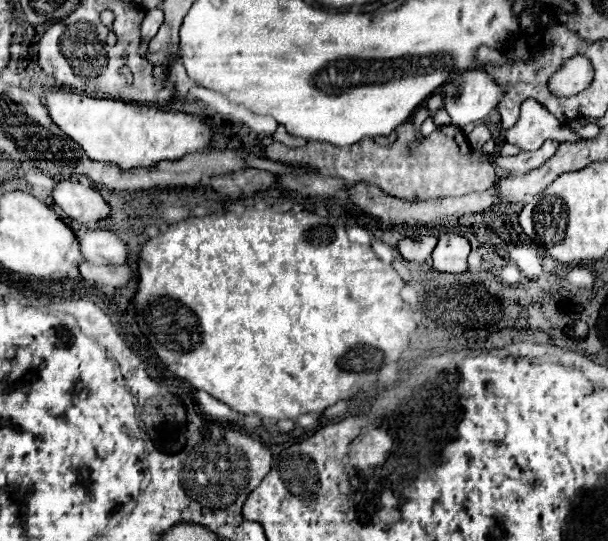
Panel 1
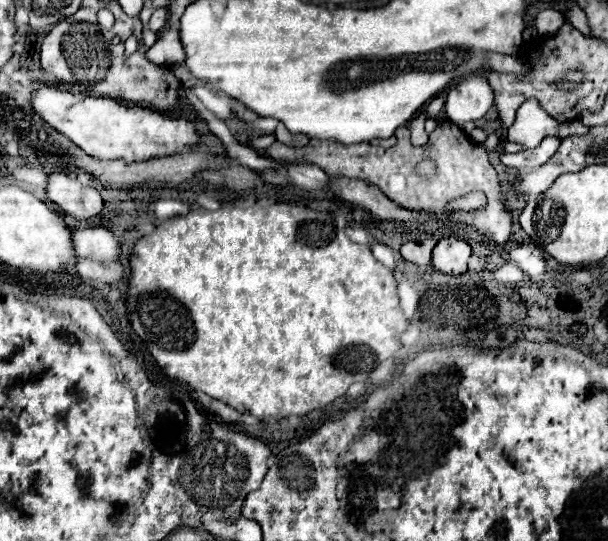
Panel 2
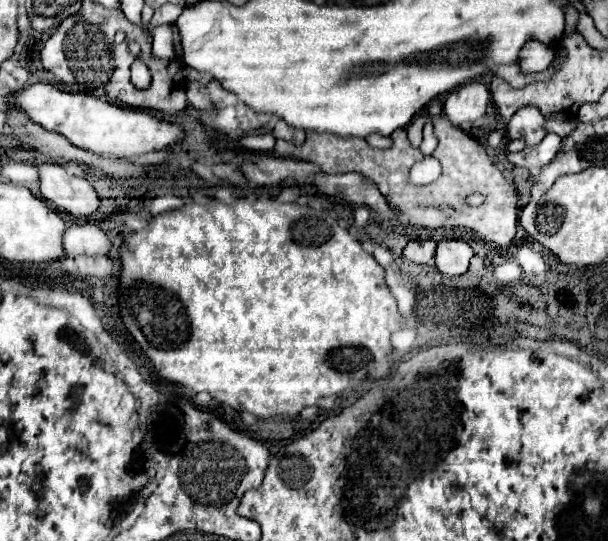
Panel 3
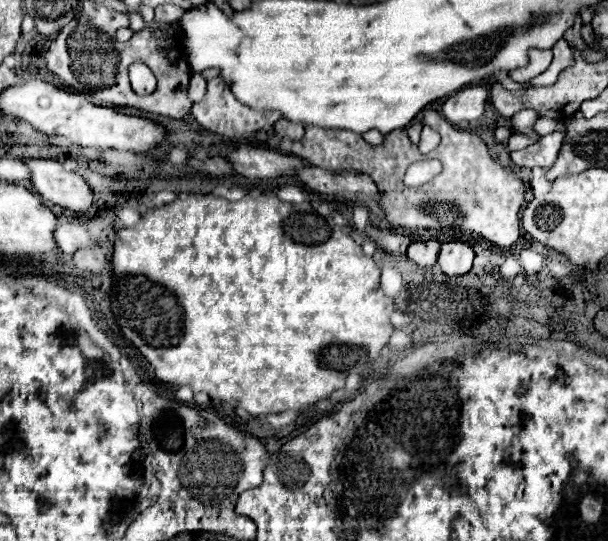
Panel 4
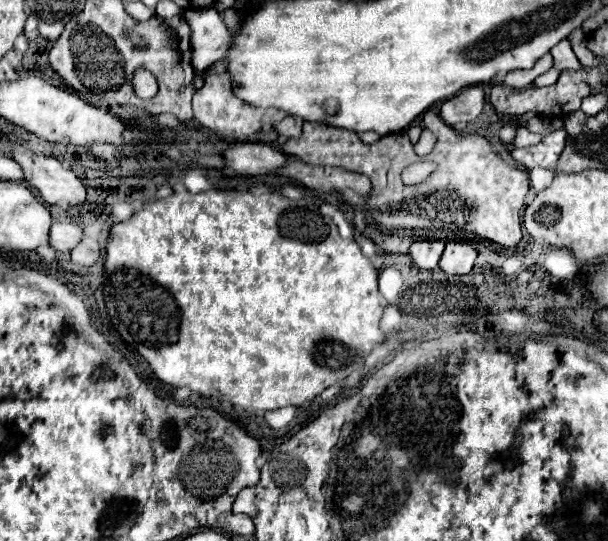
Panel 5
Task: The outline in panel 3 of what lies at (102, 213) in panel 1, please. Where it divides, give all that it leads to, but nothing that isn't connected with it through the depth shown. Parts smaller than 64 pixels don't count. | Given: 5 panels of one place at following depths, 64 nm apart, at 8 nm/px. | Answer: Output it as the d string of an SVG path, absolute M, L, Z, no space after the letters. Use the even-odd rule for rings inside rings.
M40 164L38 170L40 170L40 192L42 192L44 200L54 202L58 208L68 210L74 216L90 216L90 214L94 214L98 210L100 198L96 194L96 190L90 186L88 180L82 180L82 178L76 178L76 176L68 176L64 172L64 168L56 166L56 164Z

